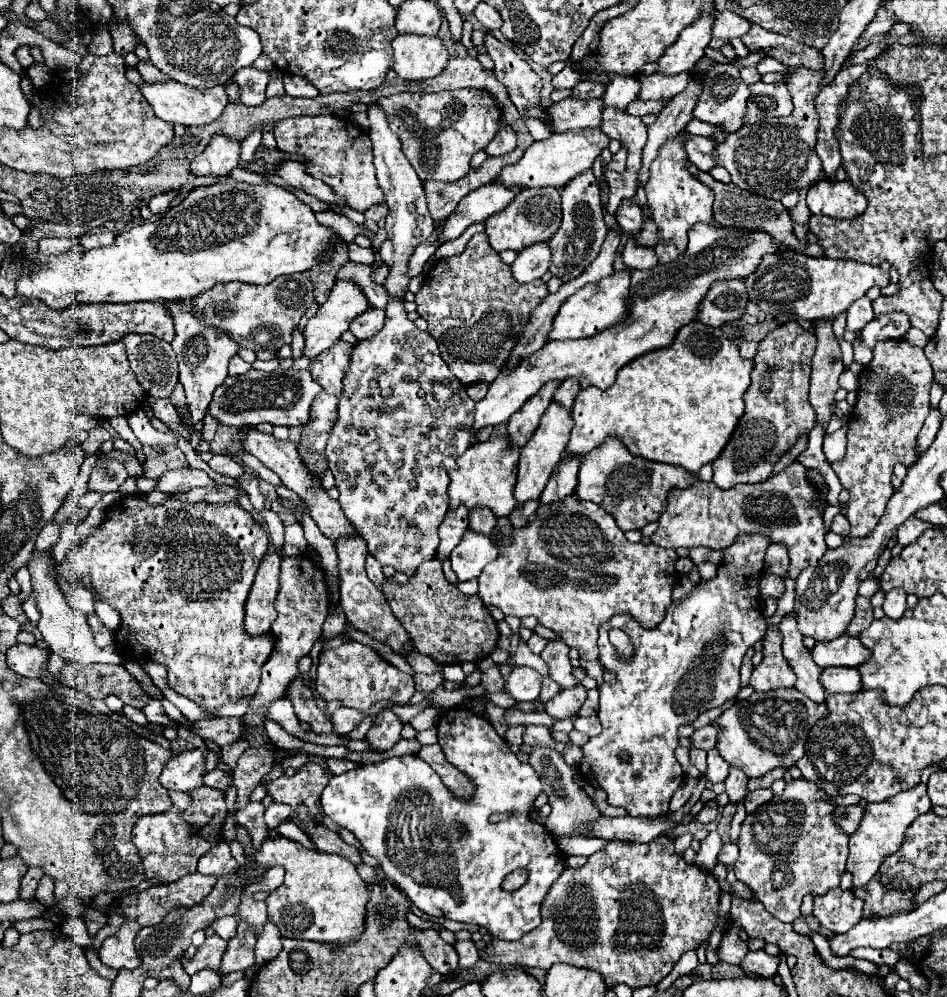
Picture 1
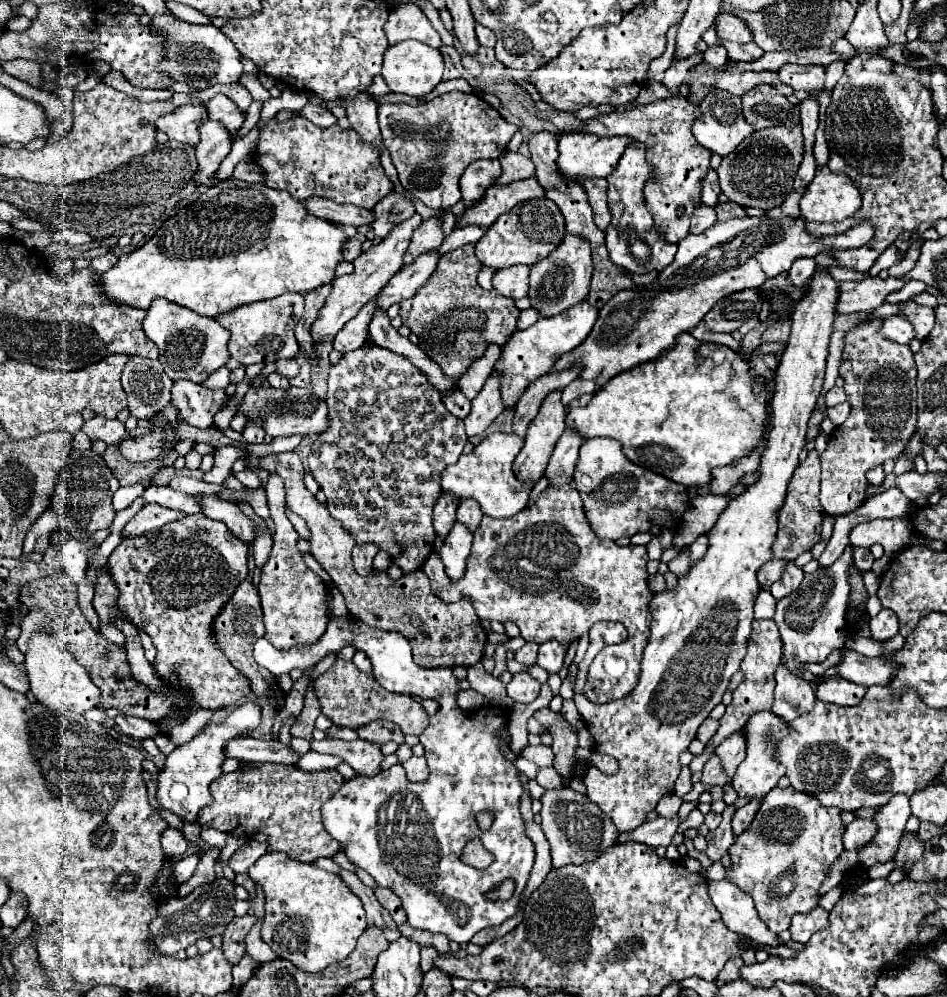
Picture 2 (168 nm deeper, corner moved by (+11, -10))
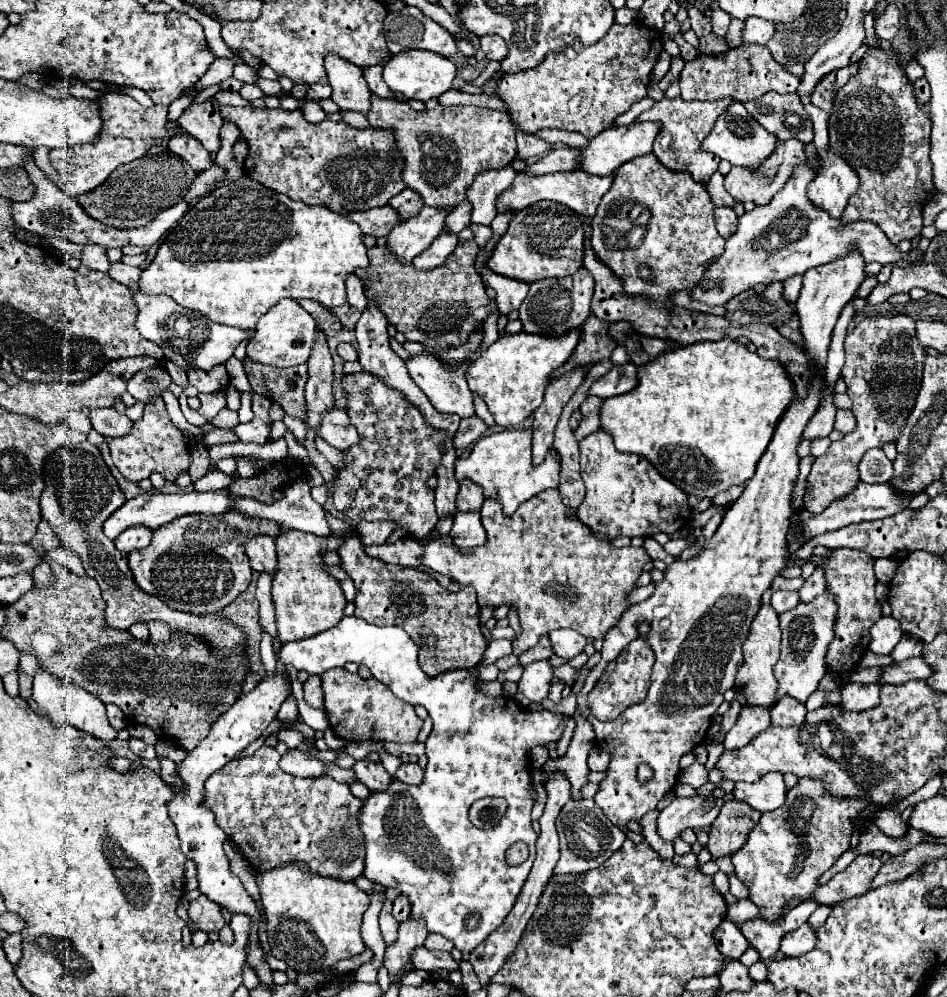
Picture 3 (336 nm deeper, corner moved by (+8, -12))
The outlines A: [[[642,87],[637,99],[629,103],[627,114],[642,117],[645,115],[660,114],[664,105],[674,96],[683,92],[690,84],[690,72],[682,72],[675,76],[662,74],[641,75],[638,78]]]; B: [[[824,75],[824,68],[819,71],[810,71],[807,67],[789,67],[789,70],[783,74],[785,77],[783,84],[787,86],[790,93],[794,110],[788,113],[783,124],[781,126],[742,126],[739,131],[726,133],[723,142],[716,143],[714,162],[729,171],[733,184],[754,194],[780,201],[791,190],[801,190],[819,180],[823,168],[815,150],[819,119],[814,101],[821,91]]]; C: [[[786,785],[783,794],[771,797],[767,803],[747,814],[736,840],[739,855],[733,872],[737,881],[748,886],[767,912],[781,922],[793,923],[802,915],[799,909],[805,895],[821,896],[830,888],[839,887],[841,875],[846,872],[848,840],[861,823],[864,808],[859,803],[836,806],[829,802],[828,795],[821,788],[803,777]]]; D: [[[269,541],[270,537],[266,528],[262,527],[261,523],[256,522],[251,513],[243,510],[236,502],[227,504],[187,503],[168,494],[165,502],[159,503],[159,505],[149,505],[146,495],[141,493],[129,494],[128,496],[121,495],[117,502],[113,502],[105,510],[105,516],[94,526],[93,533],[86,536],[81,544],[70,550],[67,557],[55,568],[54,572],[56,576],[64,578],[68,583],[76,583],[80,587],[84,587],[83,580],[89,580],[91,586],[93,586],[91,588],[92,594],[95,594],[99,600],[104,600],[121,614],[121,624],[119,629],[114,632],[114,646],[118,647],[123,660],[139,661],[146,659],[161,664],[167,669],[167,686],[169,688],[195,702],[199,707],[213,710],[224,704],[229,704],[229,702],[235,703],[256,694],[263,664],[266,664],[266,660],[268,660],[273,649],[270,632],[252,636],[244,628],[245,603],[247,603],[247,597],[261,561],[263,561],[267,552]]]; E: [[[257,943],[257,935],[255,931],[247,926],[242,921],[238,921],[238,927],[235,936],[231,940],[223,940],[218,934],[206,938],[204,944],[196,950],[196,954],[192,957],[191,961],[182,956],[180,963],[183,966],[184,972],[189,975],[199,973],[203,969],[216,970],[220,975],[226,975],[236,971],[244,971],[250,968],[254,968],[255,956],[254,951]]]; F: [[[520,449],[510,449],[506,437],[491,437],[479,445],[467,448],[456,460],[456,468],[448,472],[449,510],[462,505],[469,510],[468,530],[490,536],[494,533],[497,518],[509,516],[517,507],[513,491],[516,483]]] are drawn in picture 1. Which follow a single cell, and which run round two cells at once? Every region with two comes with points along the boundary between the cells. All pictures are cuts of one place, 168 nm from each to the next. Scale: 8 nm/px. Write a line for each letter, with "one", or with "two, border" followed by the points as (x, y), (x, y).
A: two, border (637, 99), (658, 100), (664, 104)
B: one
C: two, border (836, 806), (831, 812), (833, 821), (849, 835)
D: one
E: two, border (228, 941), (220, 959), (219, 973)
F: two, border (469, 513), (473, 509), (484, 507), (497, 517)

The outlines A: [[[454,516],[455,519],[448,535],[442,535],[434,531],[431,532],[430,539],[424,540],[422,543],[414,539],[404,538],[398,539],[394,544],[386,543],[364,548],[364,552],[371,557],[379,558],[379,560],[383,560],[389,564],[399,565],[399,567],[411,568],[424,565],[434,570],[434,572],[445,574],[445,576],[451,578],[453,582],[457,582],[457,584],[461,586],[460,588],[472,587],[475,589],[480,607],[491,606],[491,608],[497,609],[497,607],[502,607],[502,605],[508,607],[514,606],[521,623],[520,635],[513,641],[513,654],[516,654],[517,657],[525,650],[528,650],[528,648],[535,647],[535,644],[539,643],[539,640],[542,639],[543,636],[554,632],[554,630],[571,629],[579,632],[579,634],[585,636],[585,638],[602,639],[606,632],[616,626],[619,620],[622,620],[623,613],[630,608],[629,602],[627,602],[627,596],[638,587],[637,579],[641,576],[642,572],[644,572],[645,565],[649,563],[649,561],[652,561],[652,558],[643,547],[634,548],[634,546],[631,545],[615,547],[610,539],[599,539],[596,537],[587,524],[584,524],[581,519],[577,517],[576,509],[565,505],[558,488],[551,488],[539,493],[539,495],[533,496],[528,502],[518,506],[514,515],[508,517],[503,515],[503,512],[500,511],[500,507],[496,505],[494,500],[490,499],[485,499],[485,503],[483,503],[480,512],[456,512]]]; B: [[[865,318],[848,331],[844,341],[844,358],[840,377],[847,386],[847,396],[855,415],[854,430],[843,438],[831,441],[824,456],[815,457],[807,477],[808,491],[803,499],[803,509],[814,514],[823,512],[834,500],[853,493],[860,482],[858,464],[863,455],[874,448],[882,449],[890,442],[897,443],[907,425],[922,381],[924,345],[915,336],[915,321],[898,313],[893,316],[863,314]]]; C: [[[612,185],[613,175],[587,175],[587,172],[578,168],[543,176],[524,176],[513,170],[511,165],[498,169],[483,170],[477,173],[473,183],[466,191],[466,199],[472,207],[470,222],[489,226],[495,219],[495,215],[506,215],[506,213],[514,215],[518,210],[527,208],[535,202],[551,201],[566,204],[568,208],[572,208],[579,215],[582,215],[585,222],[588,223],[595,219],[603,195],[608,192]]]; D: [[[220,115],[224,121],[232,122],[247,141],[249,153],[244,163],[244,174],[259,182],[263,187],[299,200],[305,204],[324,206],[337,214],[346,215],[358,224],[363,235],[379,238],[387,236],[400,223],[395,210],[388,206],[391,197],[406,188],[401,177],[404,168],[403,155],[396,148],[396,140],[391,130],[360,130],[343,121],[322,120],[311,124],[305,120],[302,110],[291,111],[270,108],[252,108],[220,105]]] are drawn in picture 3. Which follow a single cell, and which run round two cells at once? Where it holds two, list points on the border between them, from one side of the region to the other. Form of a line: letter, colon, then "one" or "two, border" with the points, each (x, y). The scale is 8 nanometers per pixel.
A: two, border (480, 512), (479, 518), (486, 536), (483, 543), (460, 549), (451, 541), (448, 534)
B: one
C: two, border (517, 173), (511, 183), (496, 197), (495, 211), (497, 214)
D: two, border (387, 205), (351, 210), (346, 214)

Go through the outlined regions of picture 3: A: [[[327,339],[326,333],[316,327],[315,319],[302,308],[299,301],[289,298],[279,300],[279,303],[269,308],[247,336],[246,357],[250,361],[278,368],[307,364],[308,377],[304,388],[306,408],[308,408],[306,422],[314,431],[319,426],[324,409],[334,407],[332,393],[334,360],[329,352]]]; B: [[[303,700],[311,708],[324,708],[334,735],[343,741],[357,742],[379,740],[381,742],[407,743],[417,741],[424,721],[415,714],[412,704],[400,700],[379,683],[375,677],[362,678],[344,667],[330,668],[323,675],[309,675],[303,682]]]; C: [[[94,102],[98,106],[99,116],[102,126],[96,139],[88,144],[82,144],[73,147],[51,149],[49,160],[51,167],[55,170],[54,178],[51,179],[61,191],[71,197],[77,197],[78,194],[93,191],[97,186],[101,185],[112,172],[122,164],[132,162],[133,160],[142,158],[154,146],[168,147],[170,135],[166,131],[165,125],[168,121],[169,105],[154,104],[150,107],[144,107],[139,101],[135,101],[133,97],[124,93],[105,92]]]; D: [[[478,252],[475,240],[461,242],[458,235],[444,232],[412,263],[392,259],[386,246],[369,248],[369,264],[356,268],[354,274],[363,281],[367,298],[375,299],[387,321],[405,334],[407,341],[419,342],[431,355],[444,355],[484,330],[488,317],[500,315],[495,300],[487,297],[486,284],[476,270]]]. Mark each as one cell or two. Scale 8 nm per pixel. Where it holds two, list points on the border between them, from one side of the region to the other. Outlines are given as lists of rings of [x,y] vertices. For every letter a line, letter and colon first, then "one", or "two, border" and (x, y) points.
A: two, border (316, 327), (311, 345), (306, 362)
B: two, border (320, 675), (322, 691), (324, 707)
C: one
D: two, border (458, 241), (444, 261), (436, 267), (417, 269), (412, 263)

